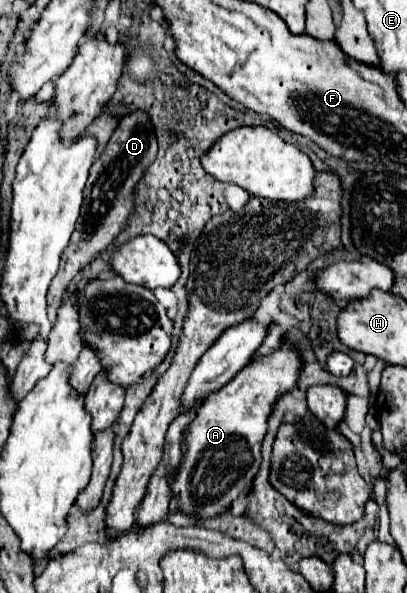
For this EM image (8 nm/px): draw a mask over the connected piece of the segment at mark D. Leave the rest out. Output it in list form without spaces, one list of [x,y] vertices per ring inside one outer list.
[[[136,111],[136,113],[120,119],[120,125],[114,131],[108,147],[104,149],[102,155],[98,155],[96,163],[90,167],[90,177],[86,181],[82,213],[78,217],[76,231],[72,233],[70,243],[62,253],[60,271],[52,279],[52,285],[48,289],[48,313],[50,313],[52,323],[56,321],[56,309],[60,307],[64,291],[66,291],[68,283],[72,281],[72,277],[80,269],[90,265],[94,261],[94,257],[100,251],[104,251],[126,225],[130,211],[134,209],[134,187],[140,181],[140,177],[144,175],[144,169],[154,161],[156,151],[158,151],[158,145],[156,145],[154,127],[146,113]]]

